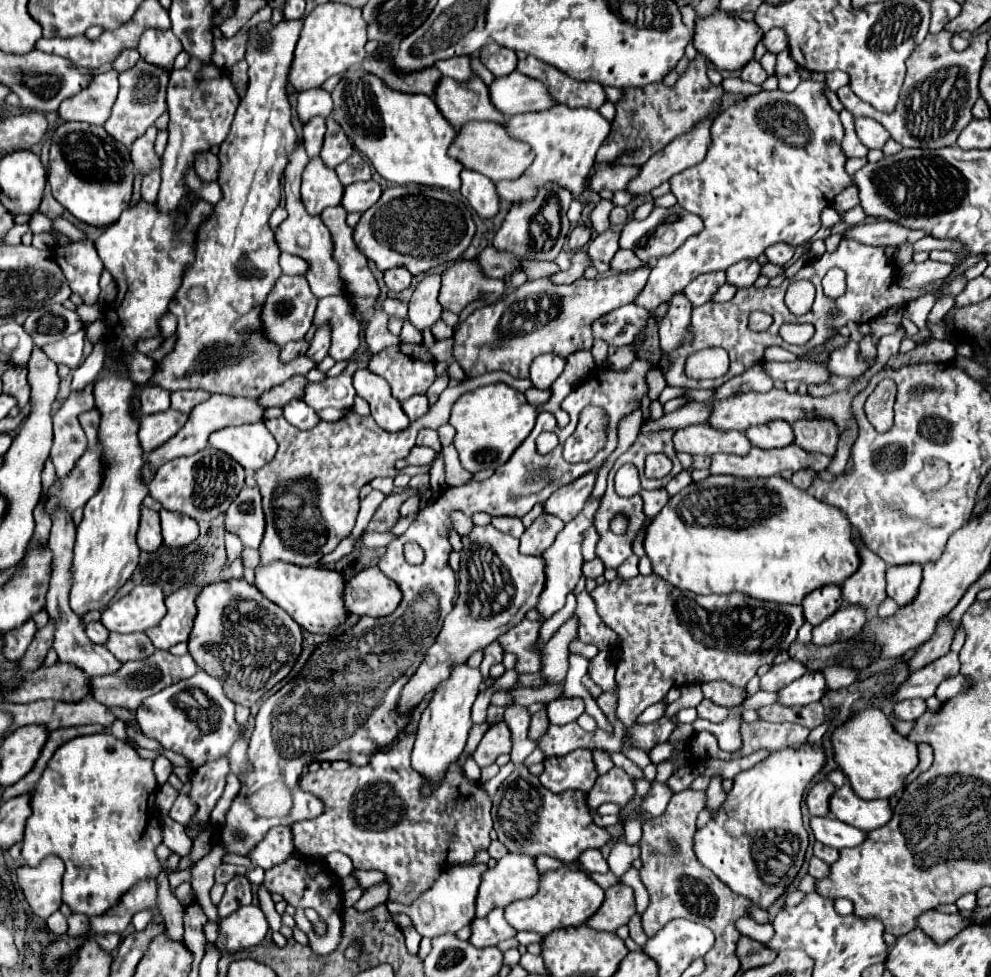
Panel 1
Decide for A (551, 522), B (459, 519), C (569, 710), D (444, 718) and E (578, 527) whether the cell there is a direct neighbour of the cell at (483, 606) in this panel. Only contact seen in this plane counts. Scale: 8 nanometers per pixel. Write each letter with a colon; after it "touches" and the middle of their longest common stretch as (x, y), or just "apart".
A: touches (526, 553)
B: touches (468, 531)
C: apart
D: touches (448, 673)
E: touches (543, 580)

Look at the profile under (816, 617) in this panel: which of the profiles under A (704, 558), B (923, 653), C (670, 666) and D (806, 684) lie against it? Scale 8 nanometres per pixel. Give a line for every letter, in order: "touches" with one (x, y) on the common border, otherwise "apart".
A: touches (819, 588)
B: apart
C: touches (803, 612)
D: apart

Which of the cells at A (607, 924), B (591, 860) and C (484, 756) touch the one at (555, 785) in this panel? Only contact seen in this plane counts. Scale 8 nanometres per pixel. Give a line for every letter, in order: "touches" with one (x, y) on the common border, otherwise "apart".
A: apart
B: apart
C: apart

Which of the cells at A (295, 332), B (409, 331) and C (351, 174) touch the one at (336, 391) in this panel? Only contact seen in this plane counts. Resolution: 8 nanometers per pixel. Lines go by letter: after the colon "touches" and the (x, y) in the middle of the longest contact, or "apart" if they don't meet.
A: apart
B: apart
C: apart

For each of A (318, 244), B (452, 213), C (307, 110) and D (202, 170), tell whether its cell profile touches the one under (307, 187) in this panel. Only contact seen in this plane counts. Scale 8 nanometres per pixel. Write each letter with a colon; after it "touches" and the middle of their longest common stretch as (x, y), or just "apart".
A: touches (300, 192)
B: touches (342, 194)
C: apart
D: apart

